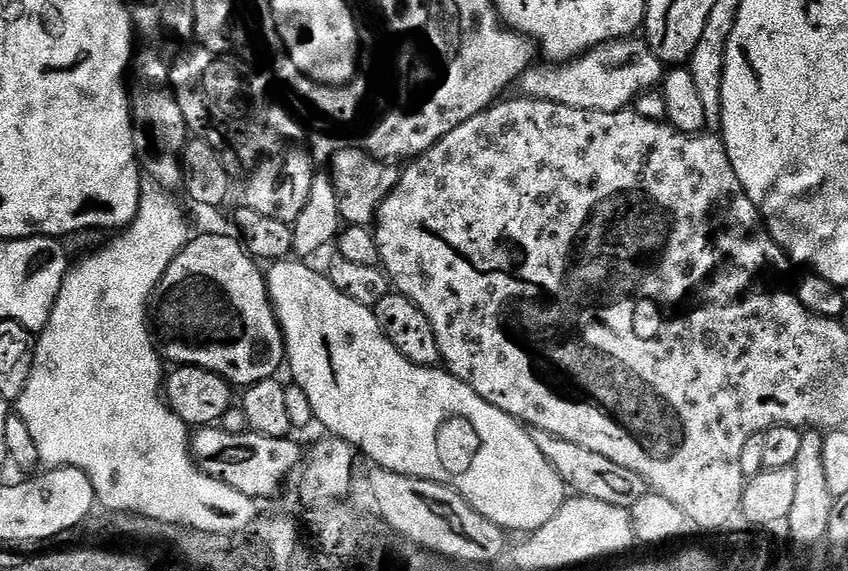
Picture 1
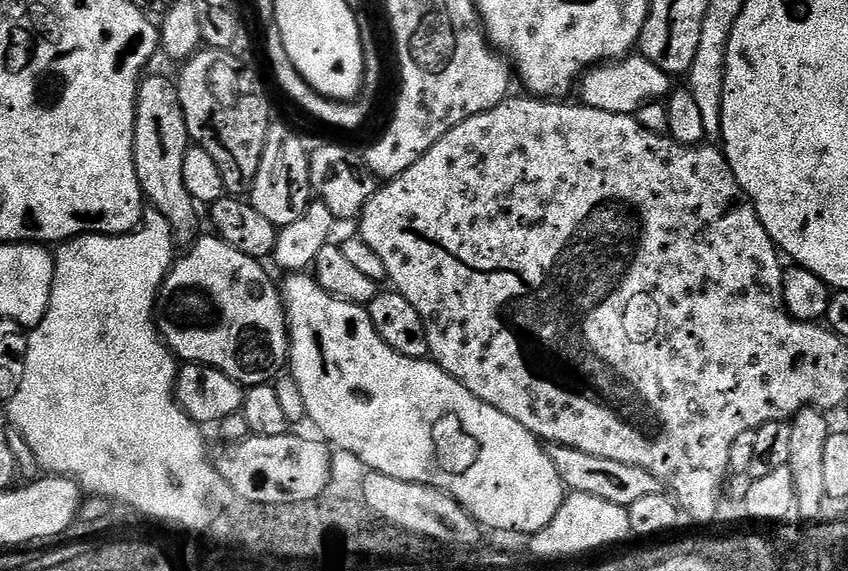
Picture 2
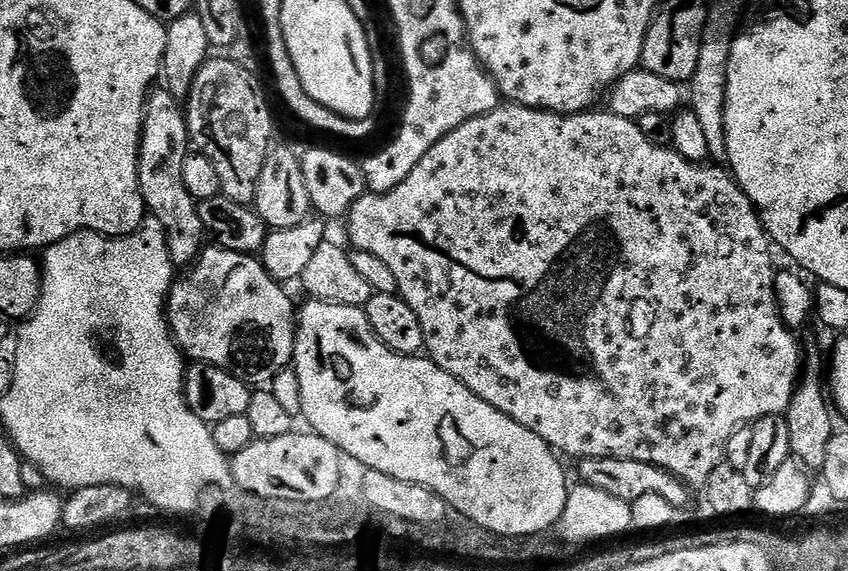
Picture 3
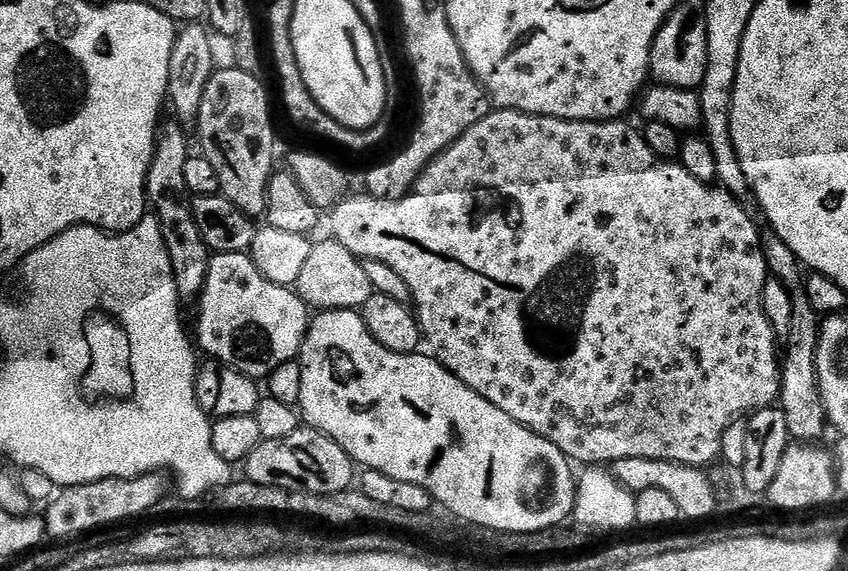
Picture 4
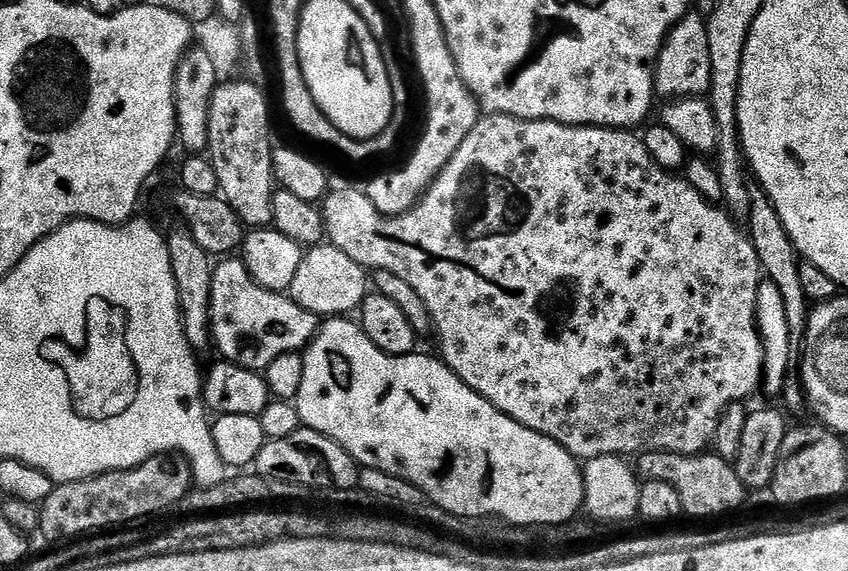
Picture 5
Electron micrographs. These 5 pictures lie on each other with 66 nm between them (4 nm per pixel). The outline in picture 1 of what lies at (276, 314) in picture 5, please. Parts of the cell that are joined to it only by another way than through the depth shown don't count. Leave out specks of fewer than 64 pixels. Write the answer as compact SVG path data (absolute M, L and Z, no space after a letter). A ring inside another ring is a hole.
M193 235L189 239L182 251L172 259L152 292L150 328L165 361L173 360L171 363L176 366L199 366L218 374L233 386L247 386L273 379L276 371L282 368L286 360L284 332L272 309L272 299L268 296L268 284L261 265L248 255L243 243L235 235L232 236Z

